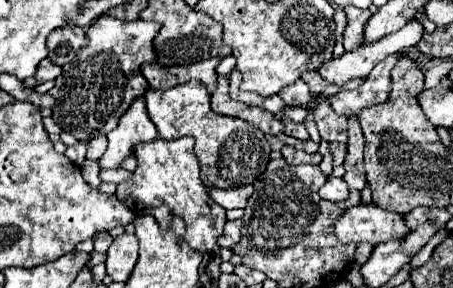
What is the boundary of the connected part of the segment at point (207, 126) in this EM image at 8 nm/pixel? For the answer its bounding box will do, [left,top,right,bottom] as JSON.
[146,80,270,188]

